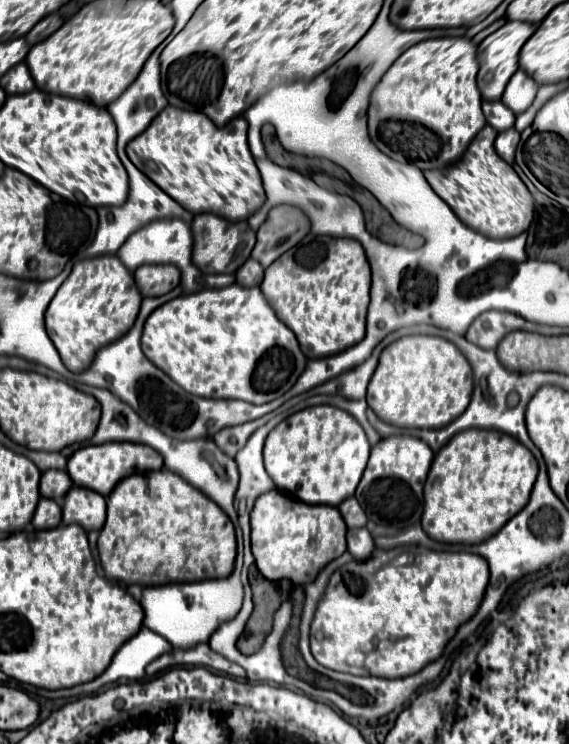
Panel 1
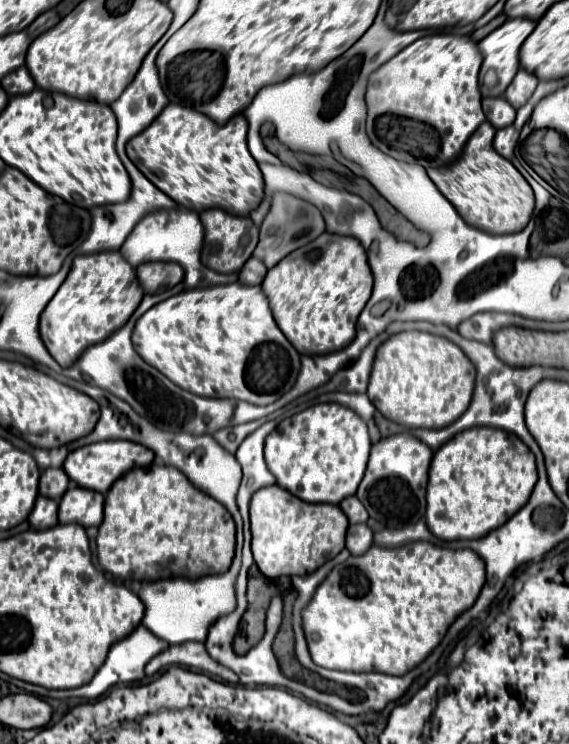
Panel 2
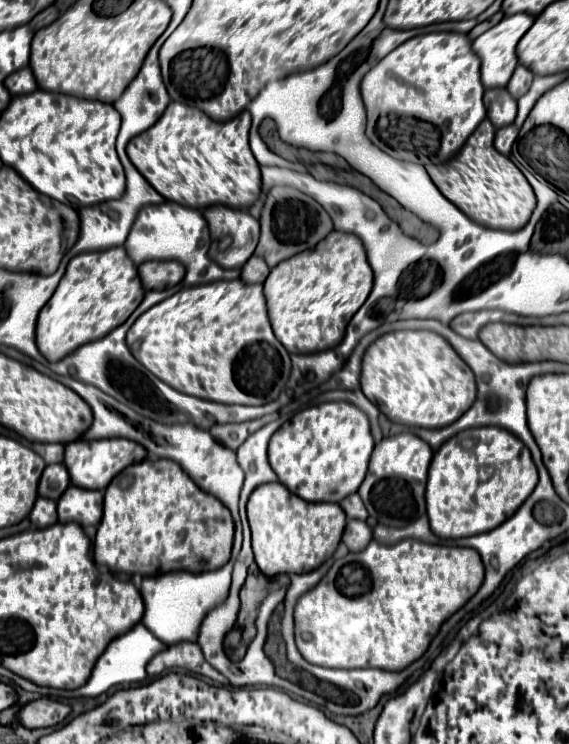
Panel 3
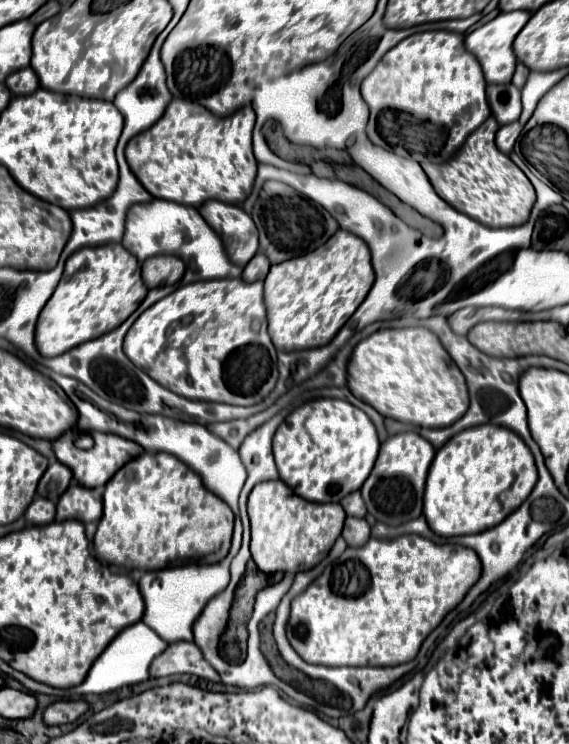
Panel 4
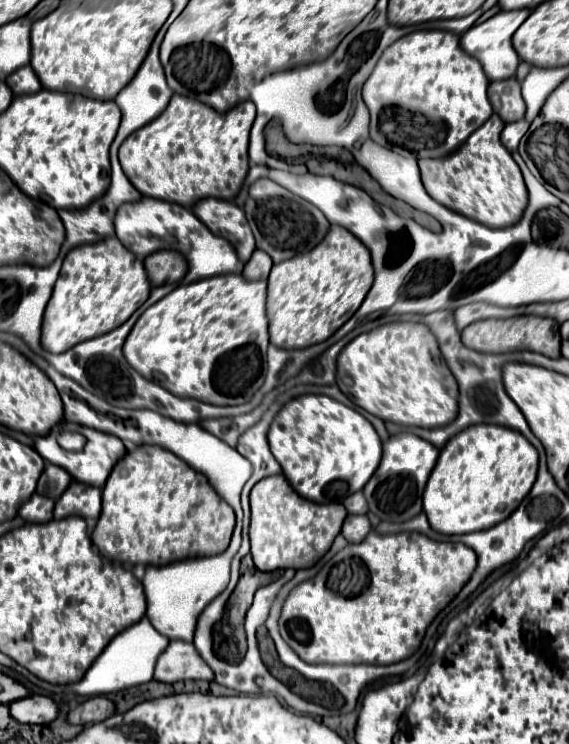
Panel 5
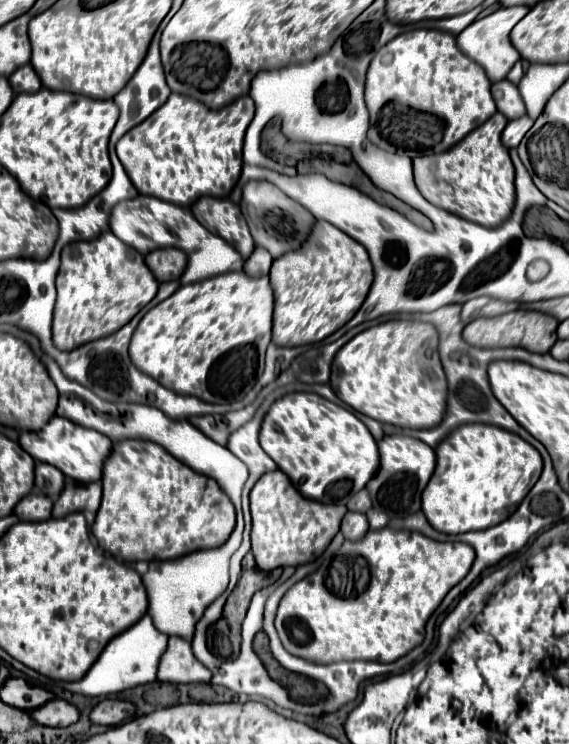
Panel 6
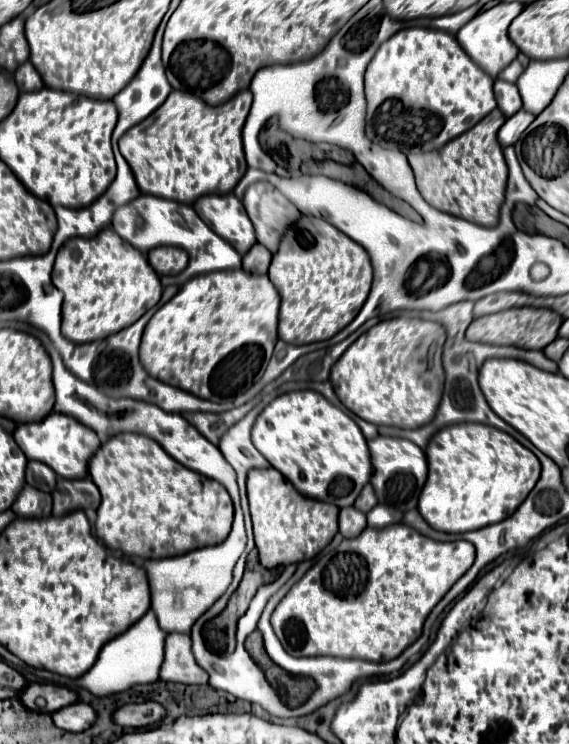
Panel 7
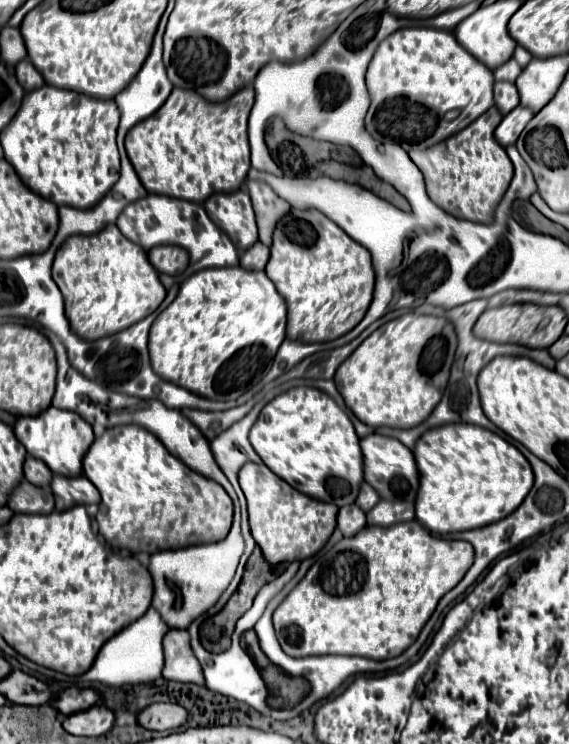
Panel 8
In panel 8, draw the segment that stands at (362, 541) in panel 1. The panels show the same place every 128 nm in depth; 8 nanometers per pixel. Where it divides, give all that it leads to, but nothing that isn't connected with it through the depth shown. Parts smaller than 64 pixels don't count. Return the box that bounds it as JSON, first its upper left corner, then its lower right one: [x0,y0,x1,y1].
[338,506,366,536]

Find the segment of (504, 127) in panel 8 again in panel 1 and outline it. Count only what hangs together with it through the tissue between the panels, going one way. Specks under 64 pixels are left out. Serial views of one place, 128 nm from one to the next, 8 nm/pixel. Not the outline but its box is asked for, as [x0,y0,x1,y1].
[494,128,520,164]

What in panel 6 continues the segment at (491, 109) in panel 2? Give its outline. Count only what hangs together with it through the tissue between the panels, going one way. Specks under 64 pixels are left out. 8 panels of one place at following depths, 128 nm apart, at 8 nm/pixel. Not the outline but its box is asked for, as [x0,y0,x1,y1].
[492,80,526,120]

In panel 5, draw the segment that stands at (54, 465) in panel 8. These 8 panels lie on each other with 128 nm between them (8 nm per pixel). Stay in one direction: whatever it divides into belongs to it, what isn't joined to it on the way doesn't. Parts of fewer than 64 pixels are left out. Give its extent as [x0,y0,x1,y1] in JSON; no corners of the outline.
[34,422,126,486]

